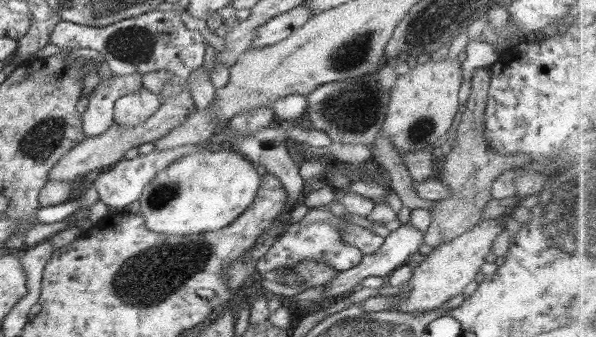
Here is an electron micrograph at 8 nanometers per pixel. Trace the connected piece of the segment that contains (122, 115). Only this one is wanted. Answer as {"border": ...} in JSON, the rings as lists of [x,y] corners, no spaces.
{"border":[[[141,87],[115,101],[113,122],[117,125],[141,125],[157,112],[161,103],[160,95]]]}

